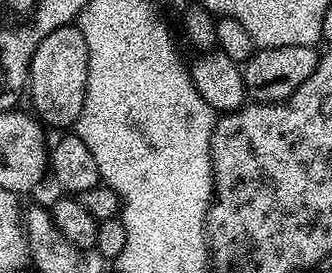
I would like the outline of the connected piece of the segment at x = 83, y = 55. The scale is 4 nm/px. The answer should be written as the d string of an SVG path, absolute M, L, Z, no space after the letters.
M78 26L58 27L37 45L31 62L31 77L29 80L29 96L34 114L40 123L51 127L63 127L59 129L71 129L81 117L81 109L85 105L85 93L89 81L89 45L85 45L85 37L79 31Z

